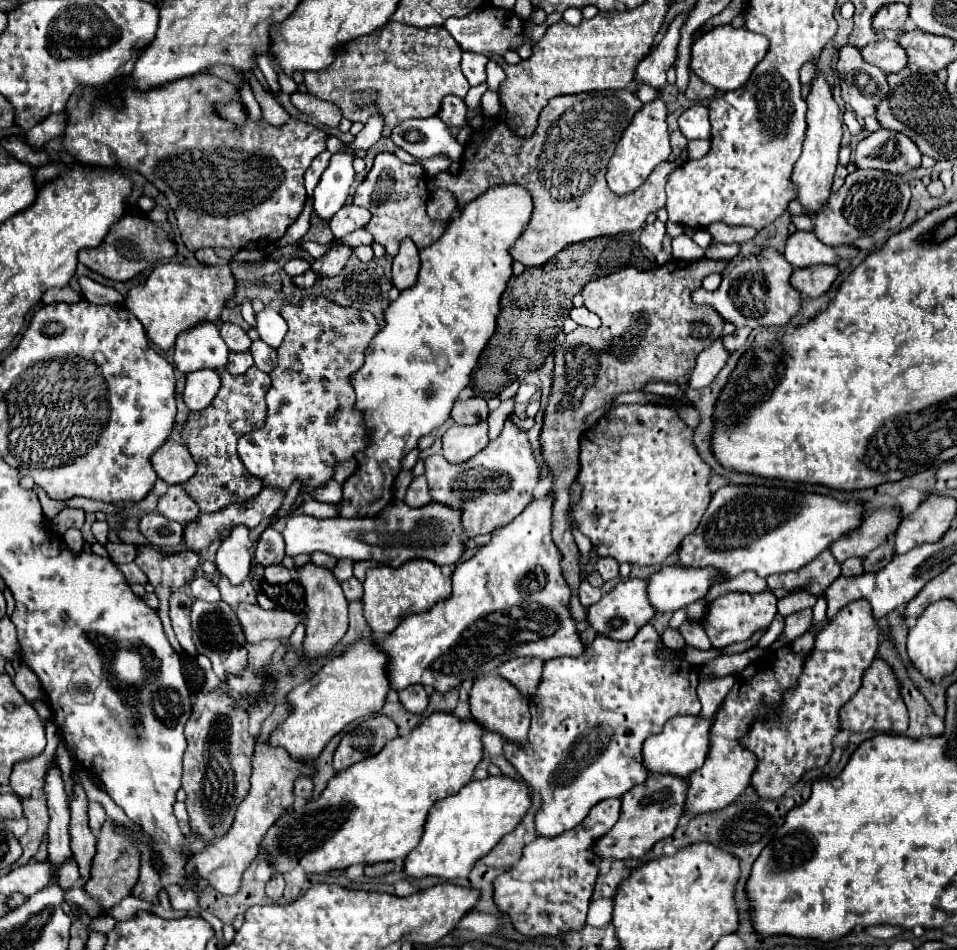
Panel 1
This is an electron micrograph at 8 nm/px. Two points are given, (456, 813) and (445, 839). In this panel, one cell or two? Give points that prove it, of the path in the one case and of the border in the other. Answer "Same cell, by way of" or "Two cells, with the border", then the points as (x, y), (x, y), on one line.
Same cell, by way of (450, 823)

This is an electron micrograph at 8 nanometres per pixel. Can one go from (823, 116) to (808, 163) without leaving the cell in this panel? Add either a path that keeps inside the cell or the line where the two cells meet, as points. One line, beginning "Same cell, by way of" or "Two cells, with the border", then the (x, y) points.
Same cell, by way of (813, 137)

